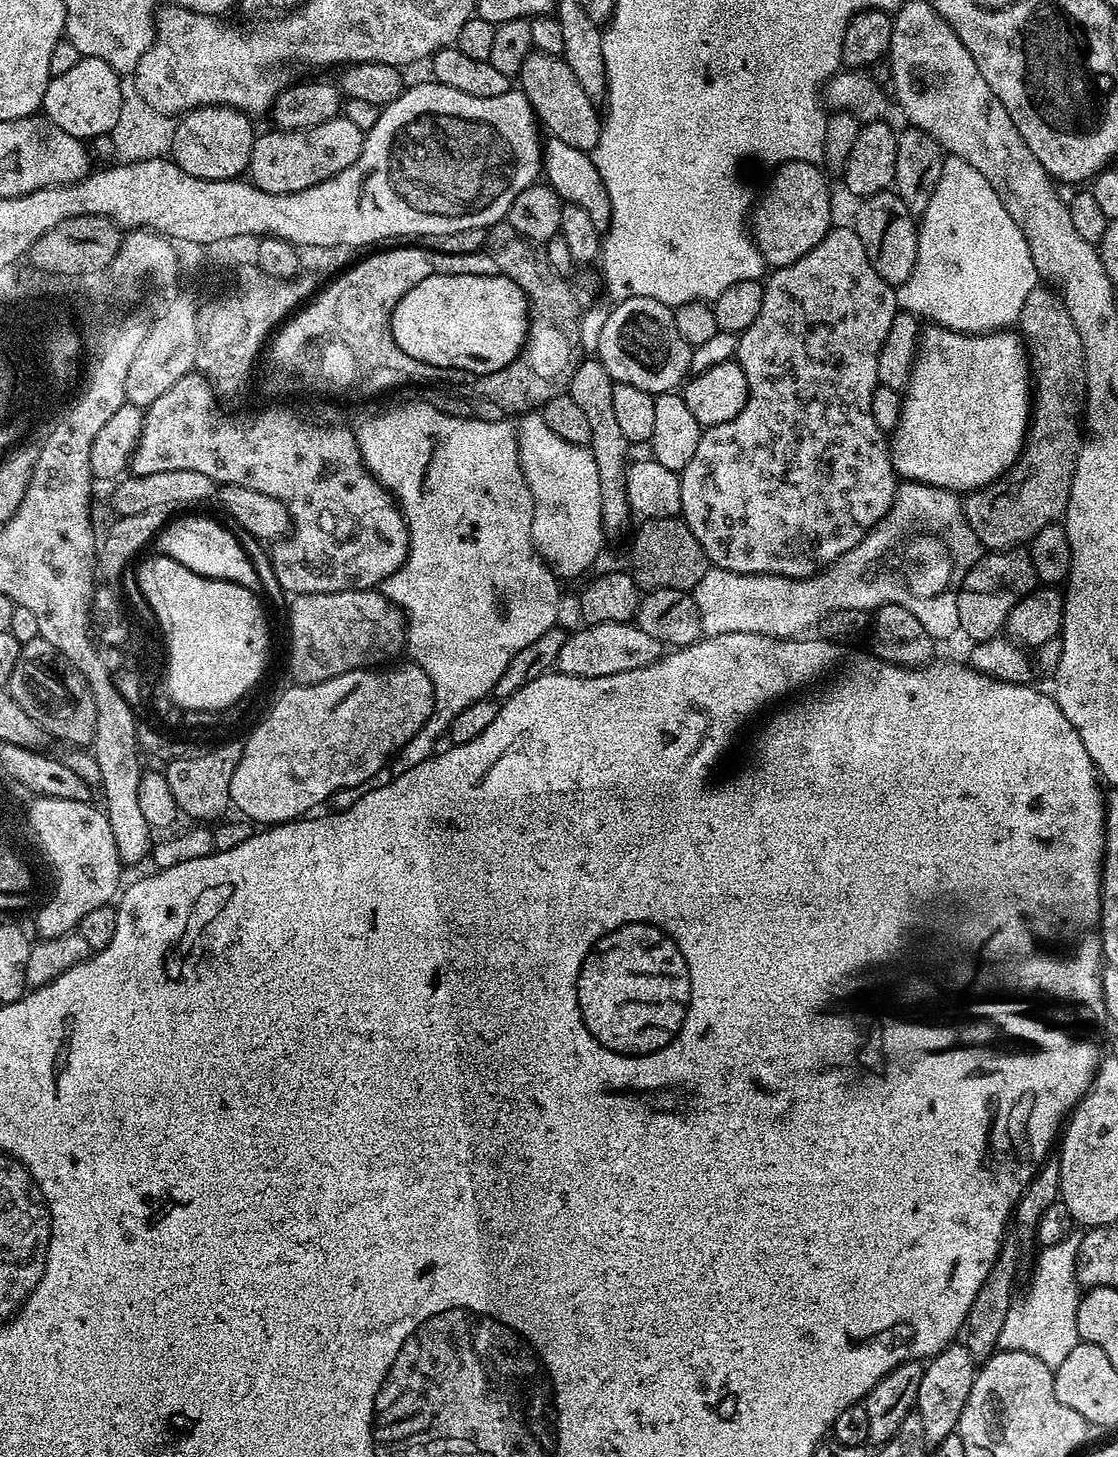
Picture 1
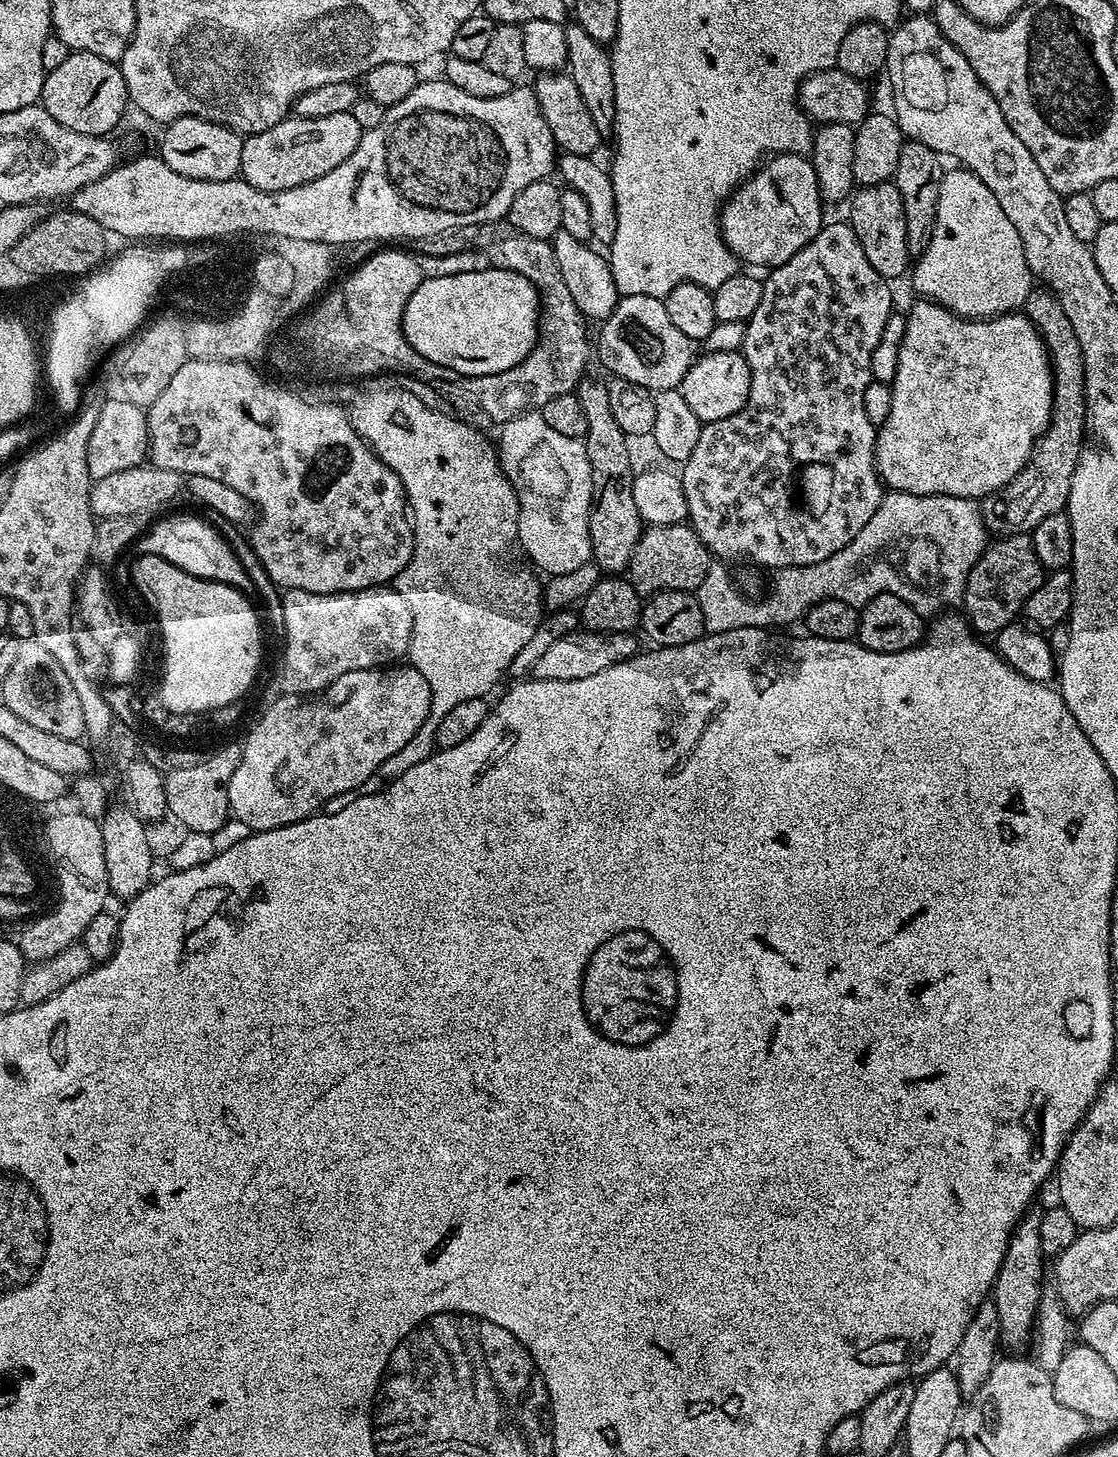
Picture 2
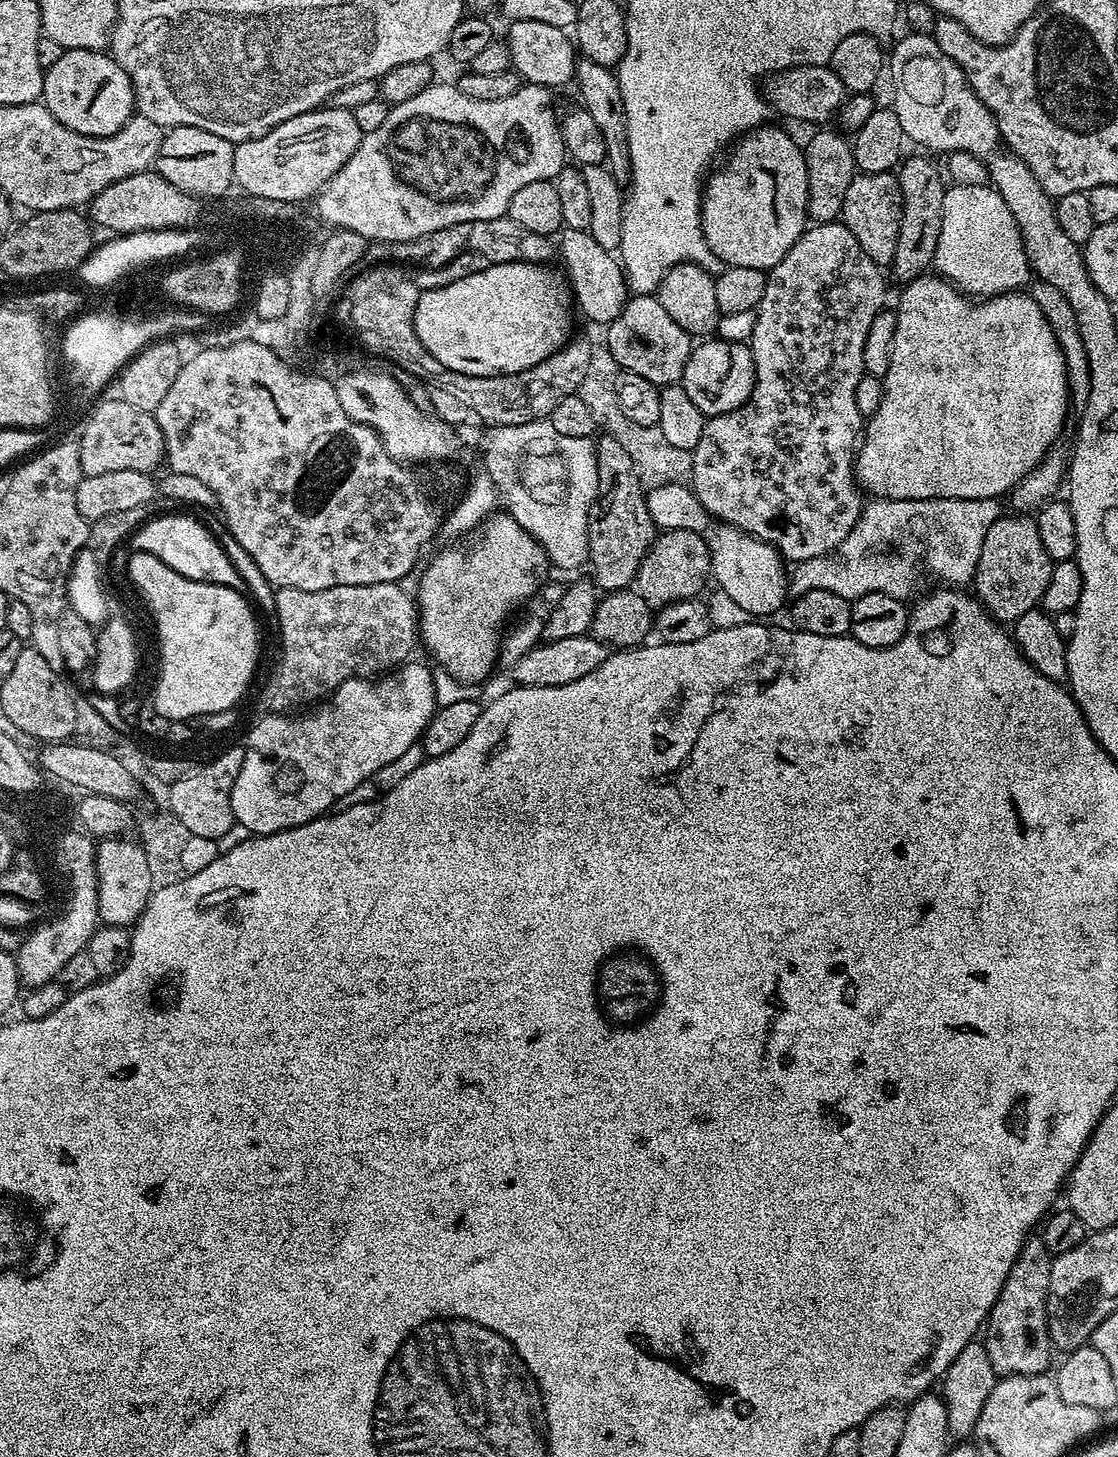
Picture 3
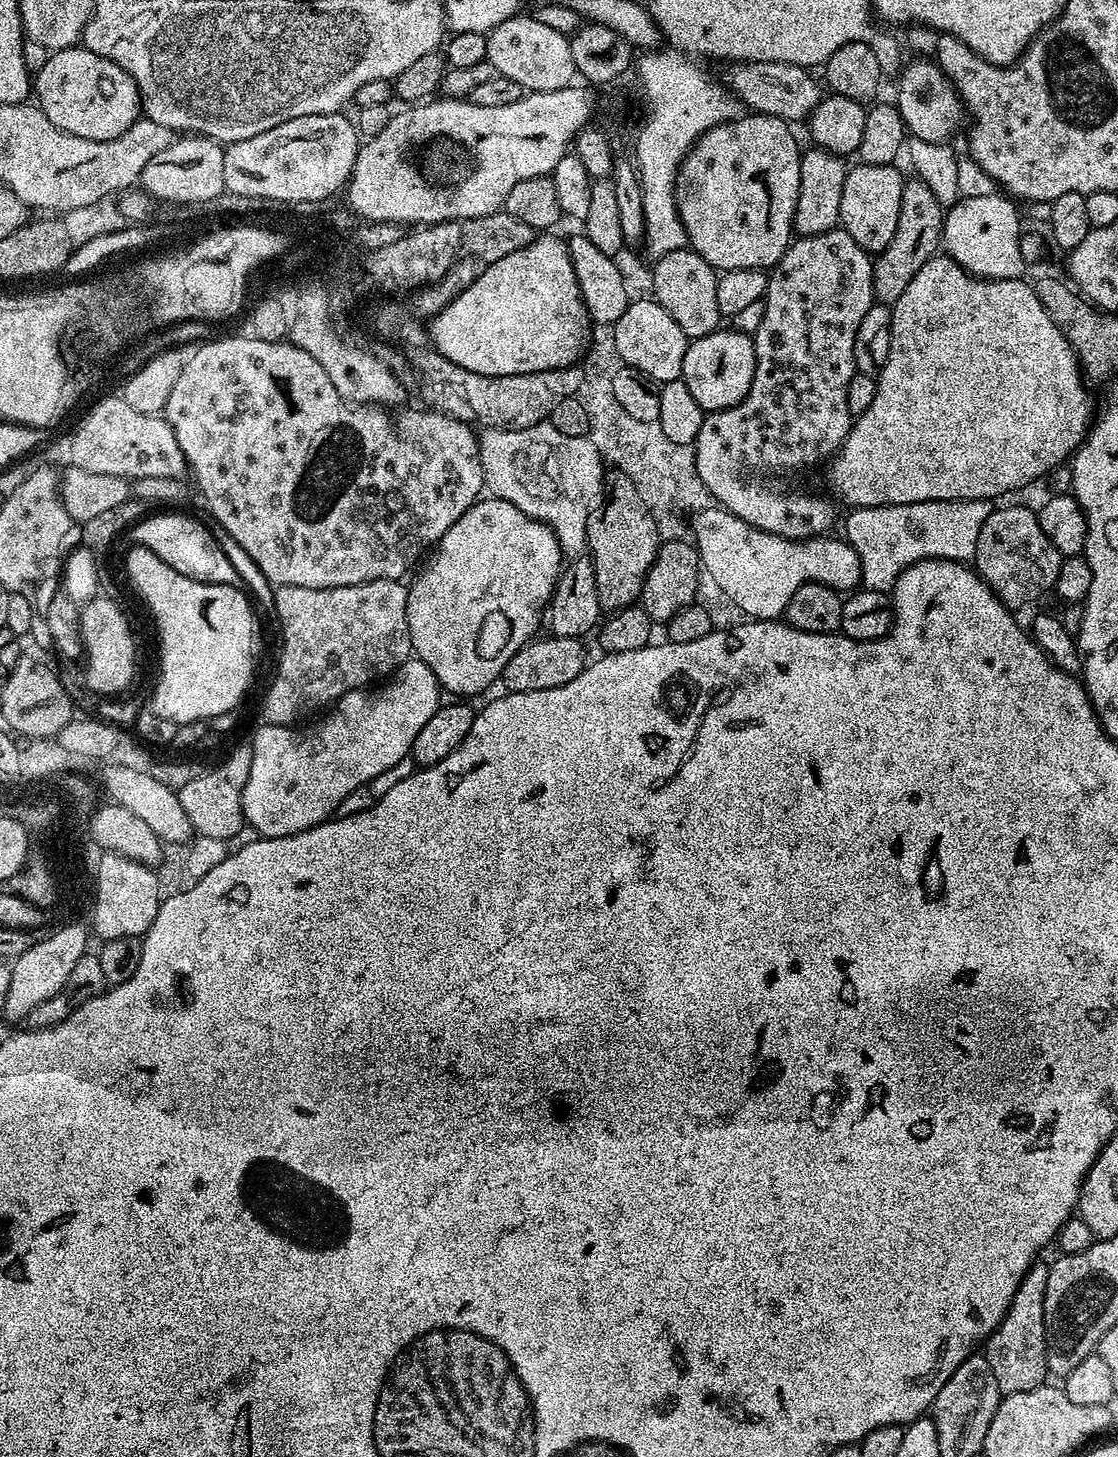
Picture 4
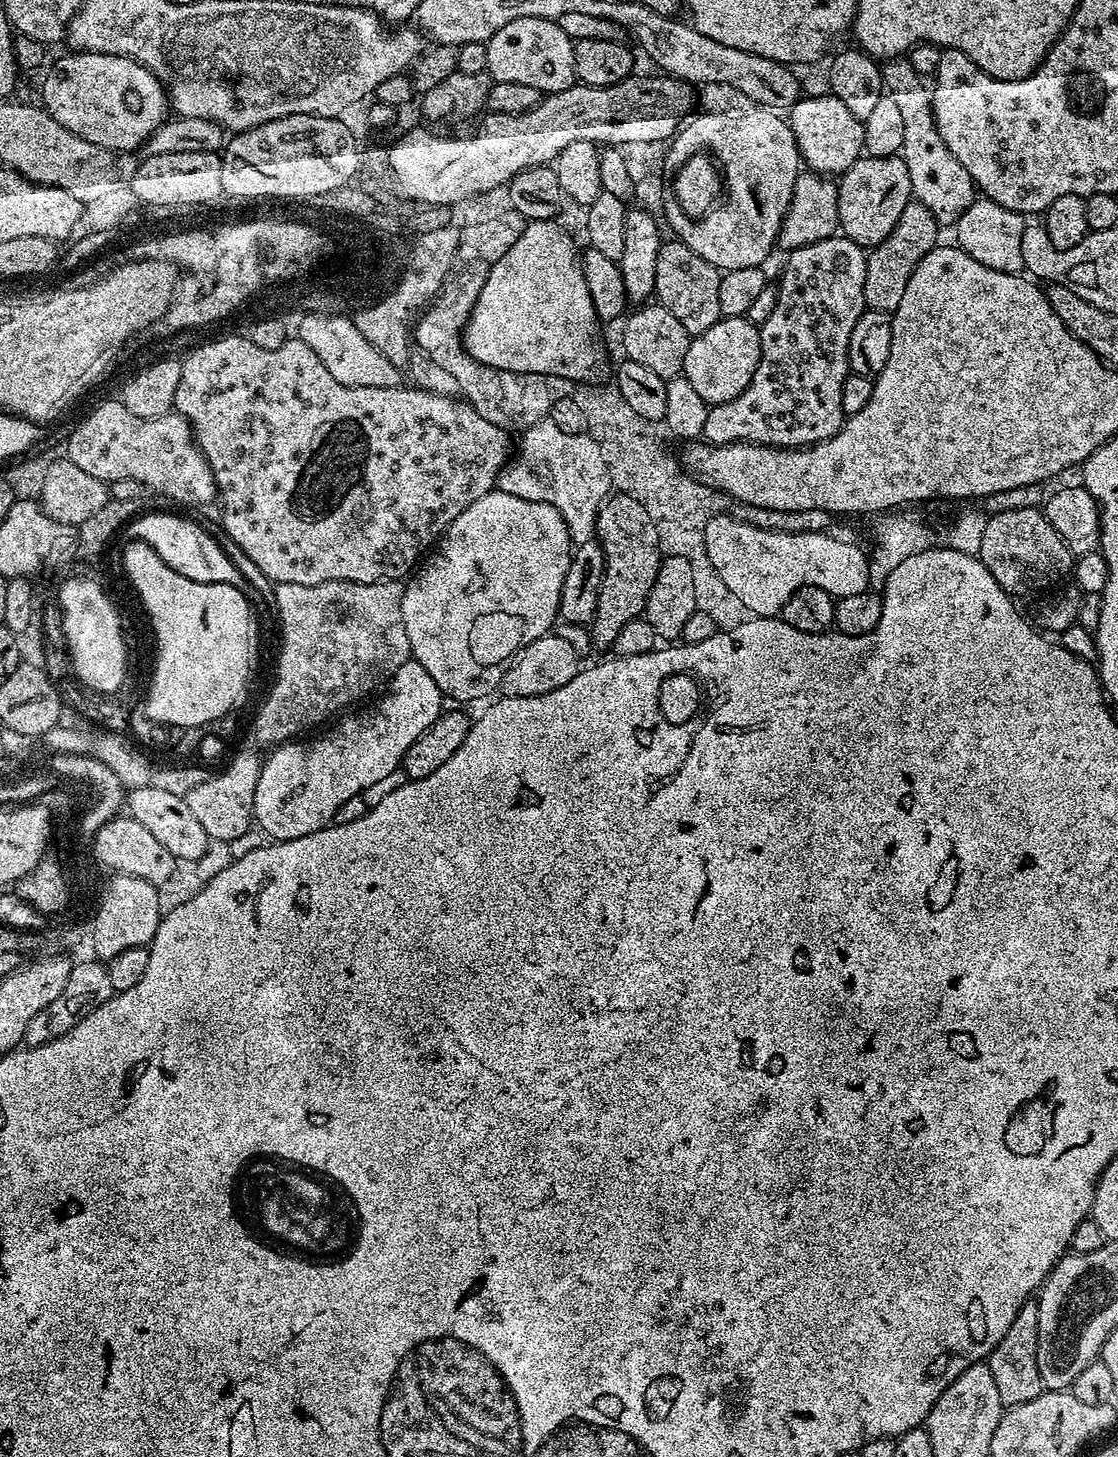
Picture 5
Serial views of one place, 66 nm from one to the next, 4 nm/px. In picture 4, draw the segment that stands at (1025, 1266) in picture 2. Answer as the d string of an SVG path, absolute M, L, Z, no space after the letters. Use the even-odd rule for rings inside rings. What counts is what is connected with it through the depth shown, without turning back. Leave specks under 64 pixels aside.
M1037 1262L1022 1278L1002 1322L983 1345L982 1354L989 1360L1001 1393L1034 1390L1049 1379L1046 1358L1046 1278L1049 1265Z

